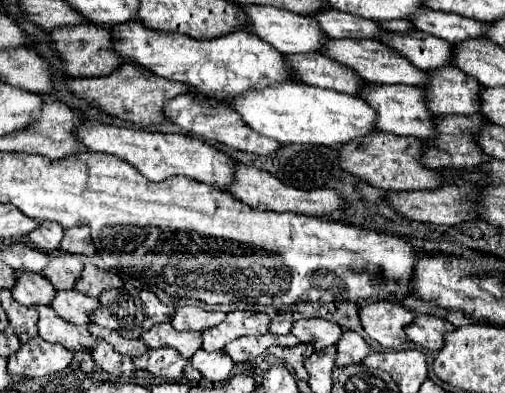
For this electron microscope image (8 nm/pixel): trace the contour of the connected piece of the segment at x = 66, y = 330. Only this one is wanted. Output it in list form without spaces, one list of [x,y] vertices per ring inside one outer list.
[[[37,305],[37,311],[37,329],[45,341],[59,343],[69,351],[91,349],[91,343],[95,343],[95,337],[87,331],[87,325],[71,325],[65,319],[59,319],[49,305]]]

